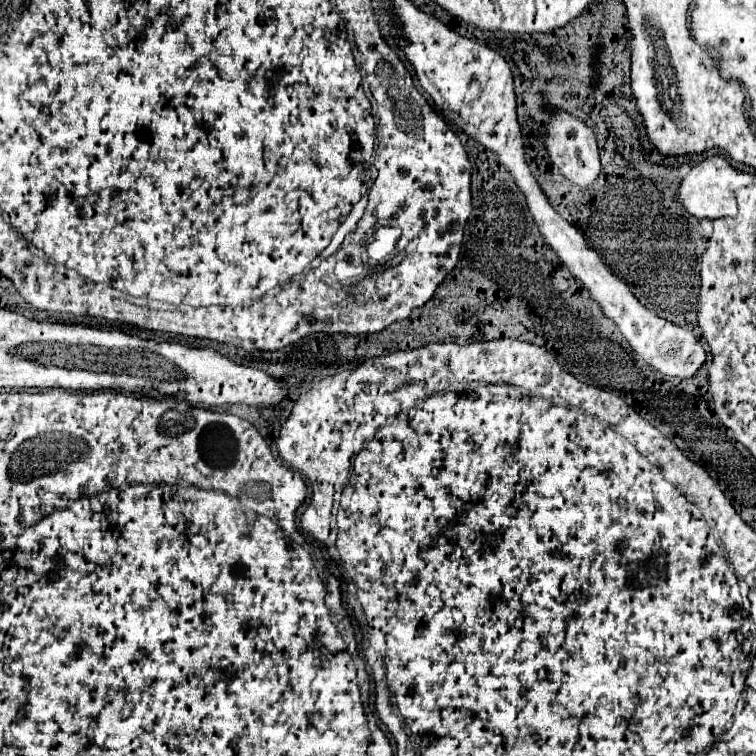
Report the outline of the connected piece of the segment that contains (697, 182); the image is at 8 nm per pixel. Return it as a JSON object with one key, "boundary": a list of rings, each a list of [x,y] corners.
{"boundary":[[[711,157],[697,163],[689,175],[681,181],[677,189],[677,201],[687,209],[689,215],[697,219],[719,219],[719,217],[735,217],[737,205],[733,205],[733,193],[745,185],[751,185],[755,179],[749,173],[735,171],[723,157]]]}

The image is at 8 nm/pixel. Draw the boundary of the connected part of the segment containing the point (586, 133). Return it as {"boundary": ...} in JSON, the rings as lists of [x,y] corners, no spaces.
{"boundary":[[[555,111],[547,123],[545,129],[545,147],[551,157],[551,161],[561,169],[561,173],[573,181],[579,187],[589,187],[595,183],[595,179],[601,173],[601,161],[599,161],[599,151],[597,151],[597,141],[593,131],[577,117],[565,113],[565,111]]]}

